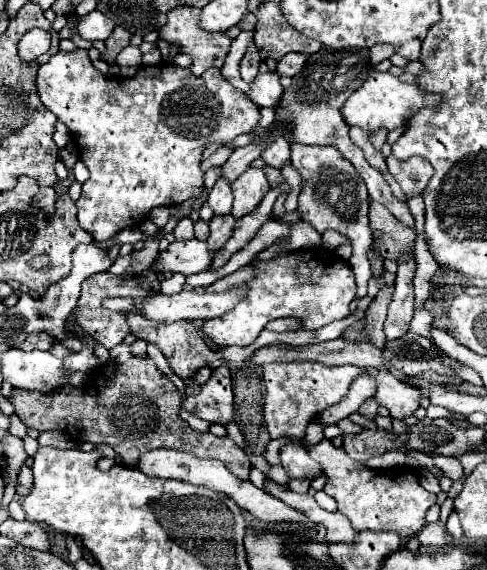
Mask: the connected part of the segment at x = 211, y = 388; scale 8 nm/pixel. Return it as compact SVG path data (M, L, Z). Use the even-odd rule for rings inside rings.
M227 366L215 368L211 378L201 386L199 394L187 396L183 400L183 408L211 424L227 426L229 422L235 422L229 368Z

